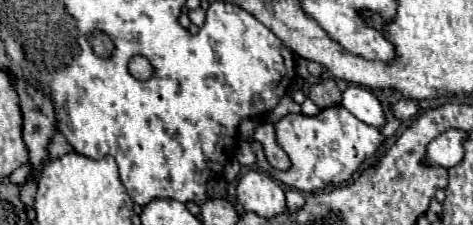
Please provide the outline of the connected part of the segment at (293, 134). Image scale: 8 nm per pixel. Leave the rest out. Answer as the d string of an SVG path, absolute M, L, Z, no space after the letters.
M342 105L326 107L318 115L308 117L302 113L290 113L282 121L276 123L276 139L278 145L288 153L292 161L290 171L276 171L264 155L264 149L258 141L252 141L252 151L256 155L256 165L270 173L280 183L294 187L298 191L322 191L326 187L336 187L346 183L354 171L370 159L380 145L384 143L384 135L378 127L366 125L360 119L356 119L350 111L346 111Z

